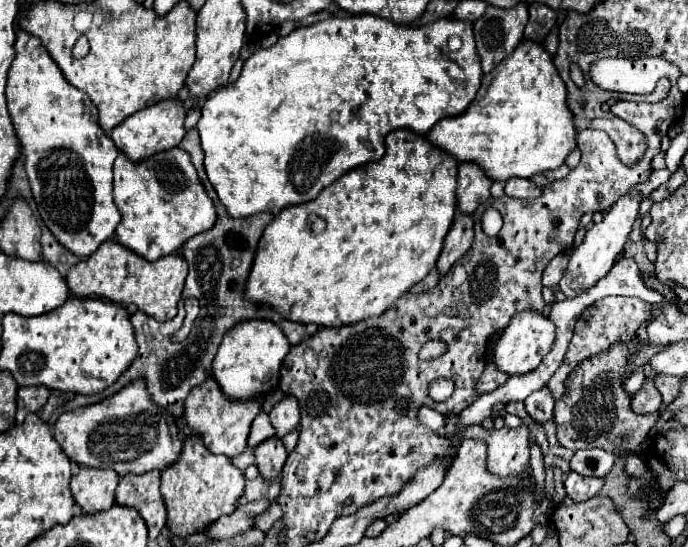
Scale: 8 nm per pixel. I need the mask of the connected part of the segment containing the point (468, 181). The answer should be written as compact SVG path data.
M462 162L458 166L458 210L472 214L482 202L490 198L492 178L484 174L474 162Z

